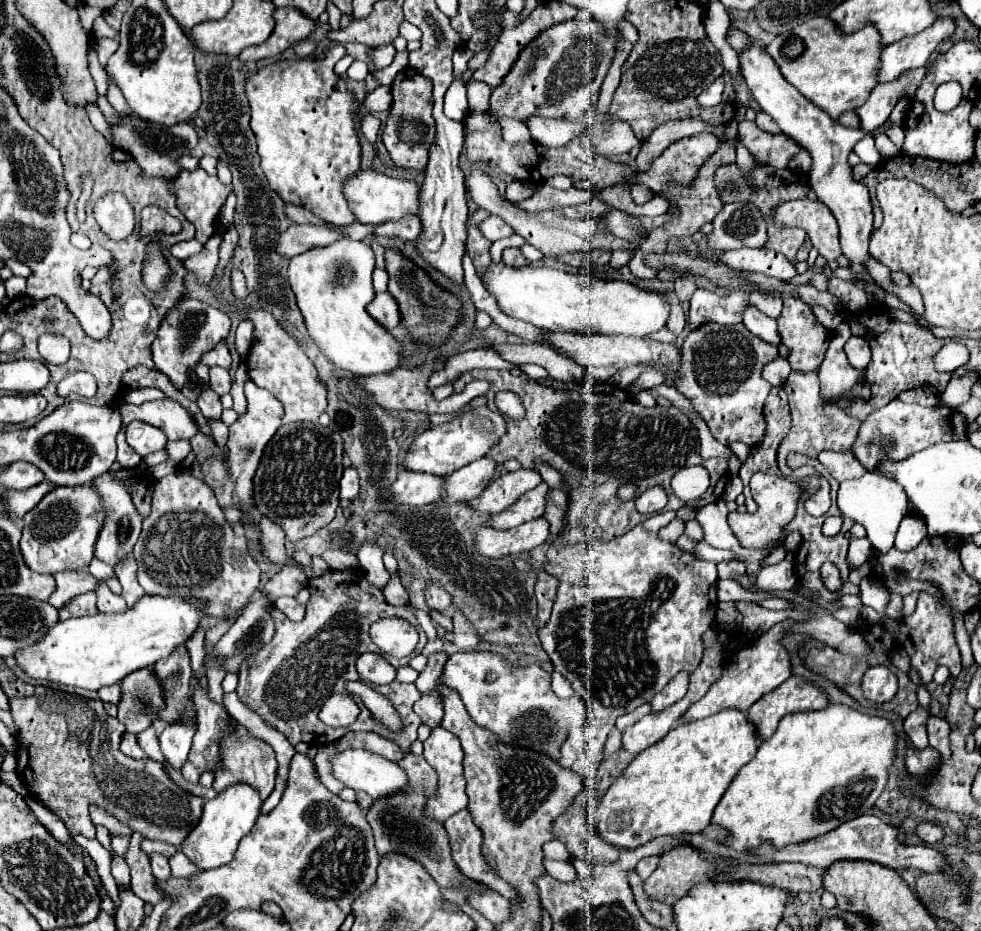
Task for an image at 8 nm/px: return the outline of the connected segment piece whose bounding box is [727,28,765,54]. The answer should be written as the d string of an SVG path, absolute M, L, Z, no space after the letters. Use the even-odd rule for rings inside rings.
M737 28L727 32L727 42L737 50L737 54L743 54L743 50L747 50L747 46L759 46L761 50L765 50L765 44L761 40L755 40Z

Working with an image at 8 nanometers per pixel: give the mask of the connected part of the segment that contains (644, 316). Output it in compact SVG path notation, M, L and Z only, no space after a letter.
M503 262L491 264L481 280L505 314L521 318L547 332L647 338L665 328L671 310L671 300L663 292L639 288L625 280L601 280L543 266L511 268Z

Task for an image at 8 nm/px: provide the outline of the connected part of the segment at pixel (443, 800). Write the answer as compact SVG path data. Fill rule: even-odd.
M441 726L433 728L431 736L423 742L423 756L425 760L433 766L433 770L437 772L437 792L435 796L431 796L427 800L427 808L423 808L423 814L427 814L427 818L435 818L435 822L443 824L449 816L453 816L455 812L463 810L467 806L467 794L465 794L465 778L463 778L463 750L459 744L459 738L447 730L443 730Z

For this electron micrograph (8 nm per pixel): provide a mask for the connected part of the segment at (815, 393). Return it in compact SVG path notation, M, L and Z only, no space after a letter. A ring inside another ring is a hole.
M791 372L785 382L785 390L789 394L789 406L791 406L791 430L785 436L785 440L779 444L779 450L777 450L777 466L783 476L791 474L791 468L787 466L787 456L791 452L801 452L809 458L817 458L819 452L823 452L823 450L837 452L837 450L849 450L853 446L861 422L849 414L851 398L843 398L837 402L843 406L833 406L835 402L825 404L819 394L817 372Z

